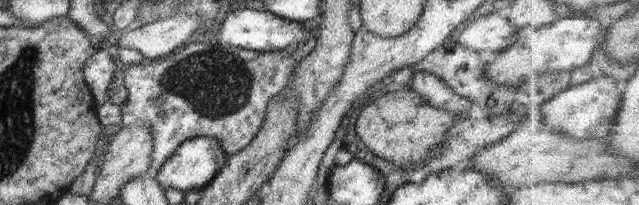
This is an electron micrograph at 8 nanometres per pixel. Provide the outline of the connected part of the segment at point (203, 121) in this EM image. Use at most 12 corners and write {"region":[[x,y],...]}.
{"region":[[191,40],[122,68],[120,127],[147,173],[204,135],[248,147],[294,72],[286,50]]}

